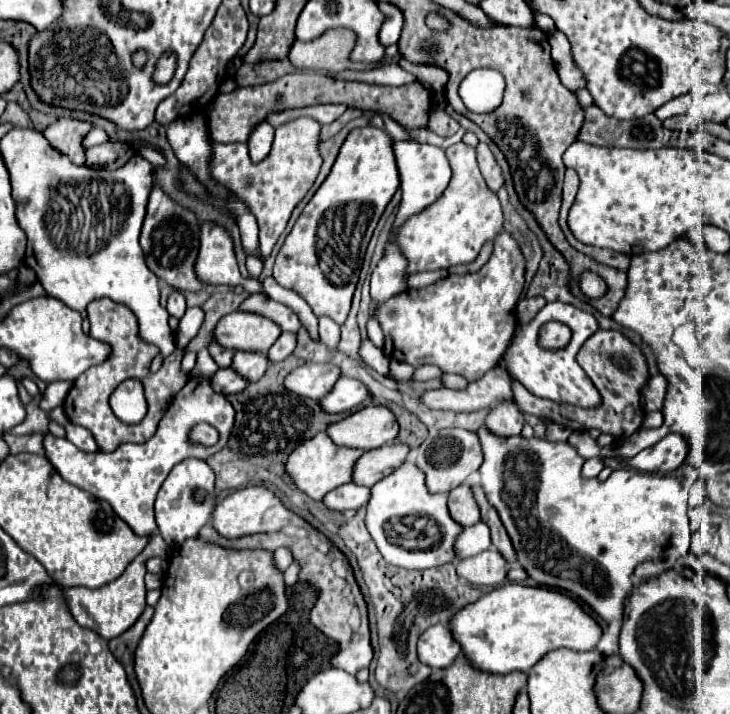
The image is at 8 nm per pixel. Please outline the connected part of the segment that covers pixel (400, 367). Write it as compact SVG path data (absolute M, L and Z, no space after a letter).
M391 360L391 364L389 364L389 380L409 380L411 376L413 376L413 366L409 366L409 364L403 364L403 362L397 362L397 360Z

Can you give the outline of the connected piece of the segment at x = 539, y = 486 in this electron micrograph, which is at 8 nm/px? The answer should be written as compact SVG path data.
M481 428L479 432L479 440L483 446L483 454L485 460L479 468L481 474L481 486L485 490L485 496L489 500L489 504L493 504L493 508L497 508L497 514L501 516L501 522L505 524L505 530L509 532L509 538L513 542L513 548L517 552L517 562L525 568L525 572L529 574L529 578L533 578L537 584L559 590L559 592L567 592L571 596L581 598L585 604L591 606L593 612L597 612L605 622L623 622L625 620L625 600L631 596L633 592L633 570L649 560L663 560L665 552L671 544L671 536L673 536L673 520L675 516L671 514L671 506L677 504L677 516L687 510L687 486L671 476L671 474L659 474L659 472L637 472L637 470L613 470L611 476L601 482L597 478L583 478L581 476L581 466L583 466L583 458L577 454L577 450L569 444L569 442L549 442L543 438L531 438L525 440L521 436L513 436L513 438L499 438L491 432L487 432L485 428Z

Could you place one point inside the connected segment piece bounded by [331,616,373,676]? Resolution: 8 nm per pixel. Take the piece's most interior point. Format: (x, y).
(357, 654)

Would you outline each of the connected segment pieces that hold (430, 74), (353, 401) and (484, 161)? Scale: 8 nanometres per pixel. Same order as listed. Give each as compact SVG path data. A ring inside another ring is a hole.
M399 60L401 68L410 72L417 78L417 82L421 82L429 92L437 94L445 88L447 84L447 72L442 68L437 68L437 66L423 66L423 64L414 64L410 61Z
M341 378L333 386L333 392L329 392L329 396L323 396L319 404L321 408L325 408L325 412L339 414L339 412L347 412L361 406L367 398L369 398L369 392L359 380Z
M479 144L477 146L477 162L479 162L479 168L481 168L481 174L489 186L491 192L497 192L501 186L503 186L503 176L501 176L501 168L497 166L491 150L487 144Z

